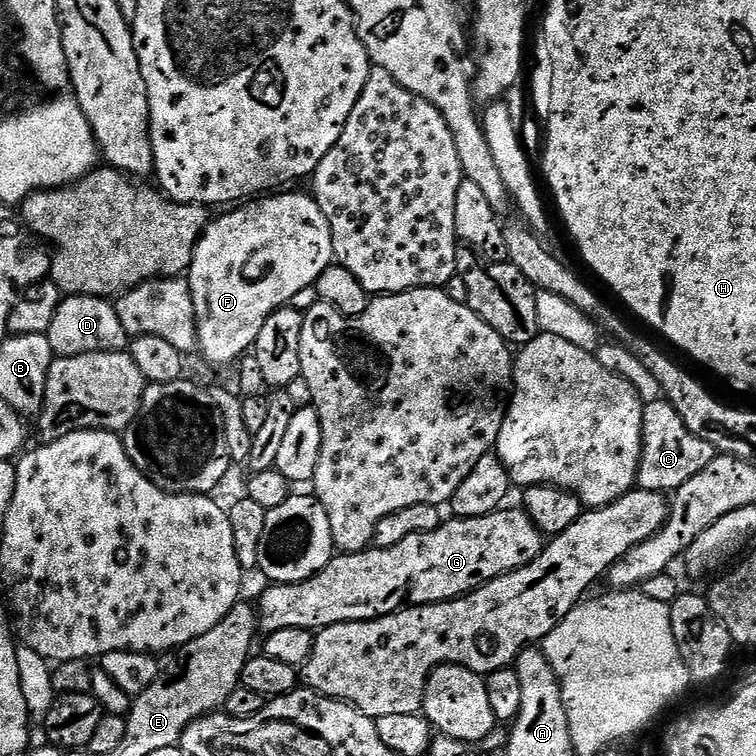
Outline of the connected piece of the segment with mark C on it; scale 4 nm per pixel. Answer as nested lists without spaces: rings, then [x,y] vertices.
[[[663,398],[651,400],[644,405],[644,453],[640,456],[636,482],[642,490],[671,494],[684,483],[690,482],[694,474],[706,470],[718,453],[714,446],[710,446],[710,442],[698,438],[698,434],[688,429],[671,402]]]

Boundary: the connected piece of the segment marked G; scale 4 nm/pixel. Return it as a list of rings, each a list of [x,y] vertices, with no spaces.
[[[517,510],[517,512],[508,511],[491,512],[482,518],[466,518],[465,520],[448,518],[441,522],[438,530],[430,530],[422,534],[410,534],[410,538],[405,538],[403,542],[398,542],[398,546],[390,546],[389,548],[369,546],[362,552],[333,555],[332,561],[314,578],[310,578],[309,580],[303,580],[297,584],[272,584],[261,594],[260,604],[258,603],[259,631],[267,634],[274,630],[290,630],[291,628],[319,630],[321,628],[329,628],[335,624],[349,624],[350,622],[358,622],[359,620],[376,620],[379,616],[388,616],[392,612],[400,611],[401,608],[409,603],[408,595],[412,595],[411,603],[413,605],[437,604],[438,602],[446,602],[447,600],[456,600],[460,596],[467,596],[469,592],[478,590],[483,584],[489,584],[499,576],[504,576],[508,572],[517,572],[519,568],[524,568],[530,562],[534,562],[534,558],[538,558],[544,552],[546,537],[543,532],[538,530],[538,526],[534,526],[534,522],[528,517],[527,512],[523,510]]]

